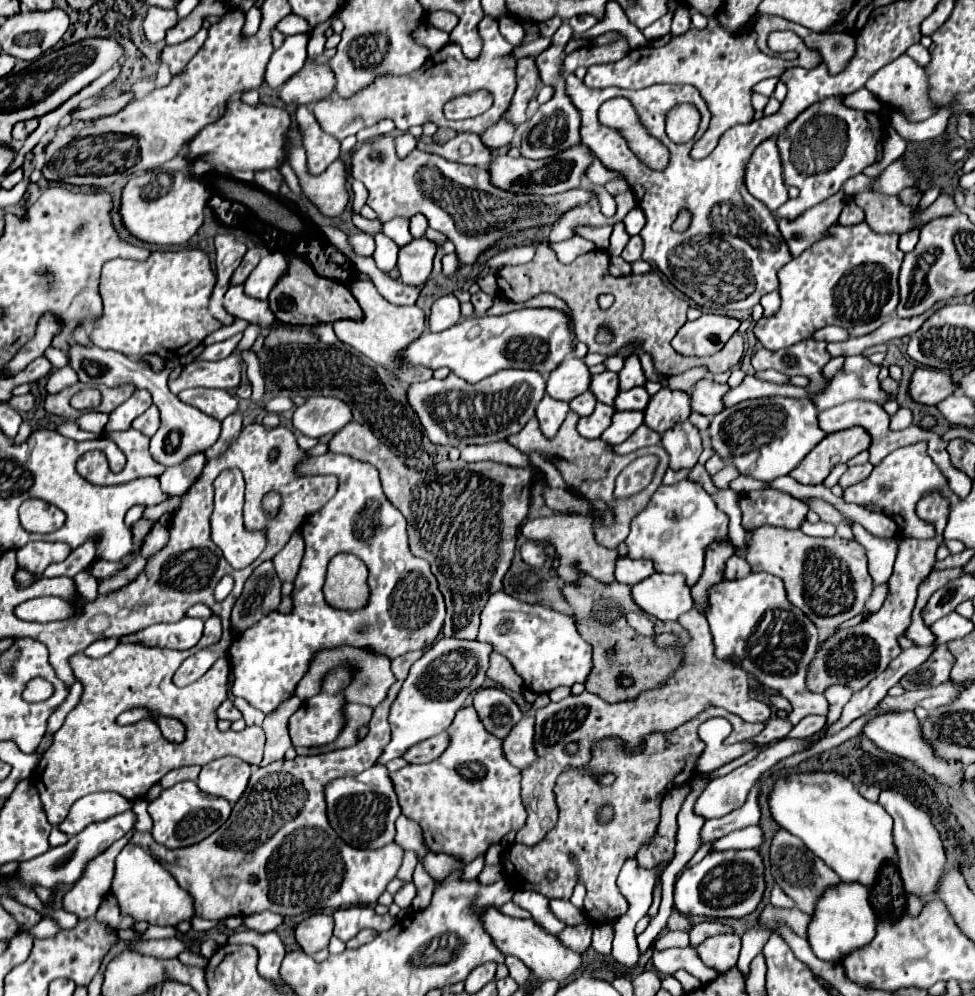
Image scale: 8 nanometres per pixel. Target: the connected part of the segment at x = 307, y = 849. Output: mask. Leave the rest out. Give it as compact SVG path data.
M400 682L392 684L384 702L374 708L374 716L370 720L368 736L356 746L318 754L318 756L296 756L294 760L278 760L268 764L266 768L254 768L246 792L234 804L230 818L222 828L204 838L198 844L188 848L168 850L158 844L150 832L134 832L134 844L148 844L150 854L174 876L174 880L188 890L196 900L196 916L208 920L222 920L226 916L250 916L260 914L262 910L270 910L282 916L298 916L306 912L318 912L326 908L346 908L346 906L374 906L380 894L386 890L388 882L396 876L404 850L398 844L388 844L378 850L358 850L338 840L326 820L326 802L324 802L324 786L344 776L356 776L368 768L372 768L382 754L382 748L390 742L390 724L388 710L398 696Z

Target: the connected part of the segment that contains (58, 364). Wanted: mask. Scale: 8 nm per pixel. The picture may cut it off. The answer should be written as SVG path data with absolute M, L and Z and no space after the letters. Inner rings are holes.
M48 348L44 352L44 356L48 358L48 362L54 366L54 368L62 368L68 364L68 356L62 352L62 350L56 350L56 348Z

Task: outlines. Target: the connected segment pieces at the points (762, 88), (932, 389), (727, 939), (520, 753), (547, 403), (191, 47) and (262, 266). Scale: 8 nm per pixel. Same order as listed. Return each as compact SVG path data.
M766 78L766 80L762 80L762 82L758 82L758 84L754 86L754 92L764 94L764 96L772 96L776 84L778 84L778 78Z
M918 368L910 382L912 398L922 404L938 404L946 396L952 396L956 390L958 390L958 380L940 370L930 370L930 368Z
M726 934L726 936L714 936L704 940L696 948L700 960L718 972L728 972L736 966L738 952L740 952L740 936L738 934Z
M524 716L512 730L510 734L502 740L504 746L504 756L506 760L516 766L516 768L526 768L536 760L534 754L534 744L532 744L532 736L534 736L534 716Z
M548 394L540 400L538 408L536 408L536 418L540 422L540 430L546 438L552 438L558 428L562 426L564 418L566 418L566 412L568 412L568 404L566 402L560 402L560 400L554 400L550 398Z
M200 28L198 34L194 34L190 40L184 40L180 44L174 44L174 46L164 46L162 50L162 60L170 64L170 72L174 76L182 74L186 64L194 58L194 54L202 48L206 40L206 28Z
M270 252L266 254L260 264L252 270L248 280L244 282L246 292L258 300L268 300L270 290L278 284L278 280L286 274L288 270L288 258L282 252Z

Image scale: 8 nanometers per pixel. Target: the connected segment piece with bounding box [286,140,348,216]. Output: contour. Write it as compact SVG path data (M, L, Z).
M288 140L288 162L300 178L304 194L320 208L326 216L340 216L348 204L346 192L346 166L342 160L332 162L322 174L310 174L306 166L306 154L302 146L292 146Z

